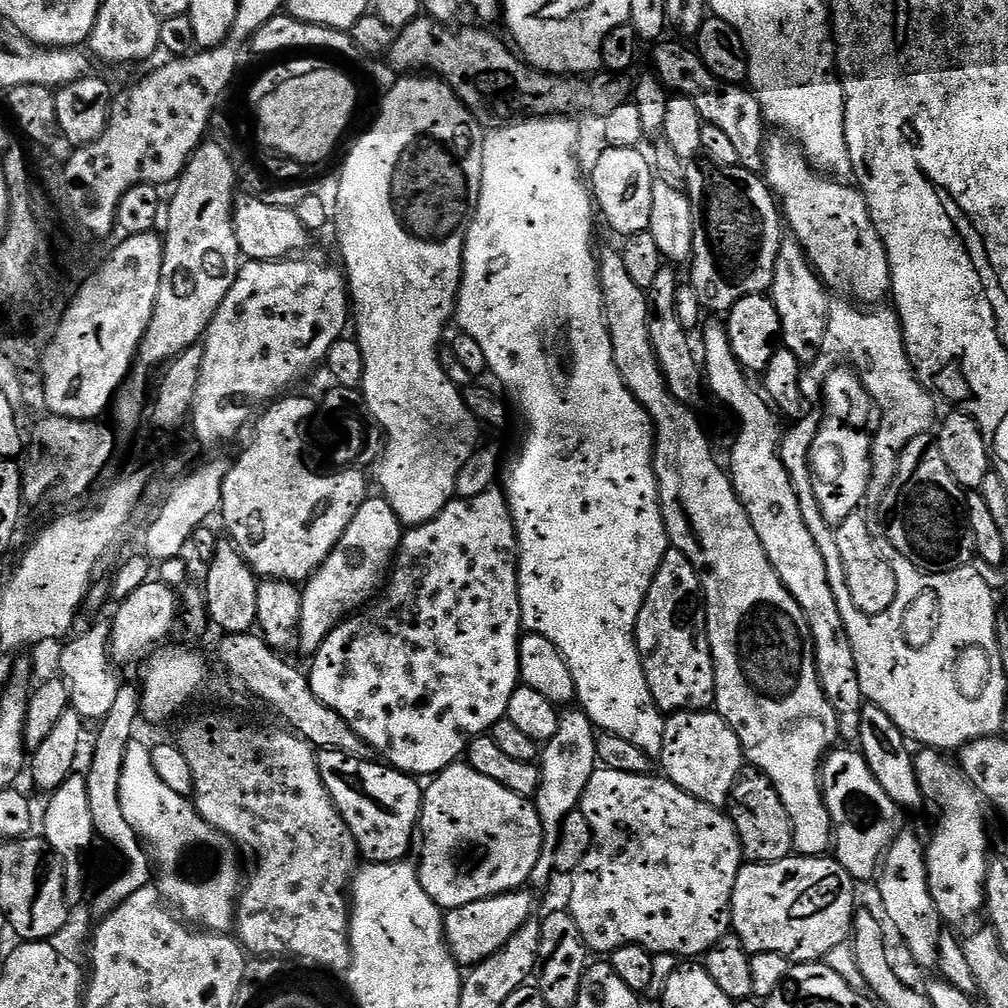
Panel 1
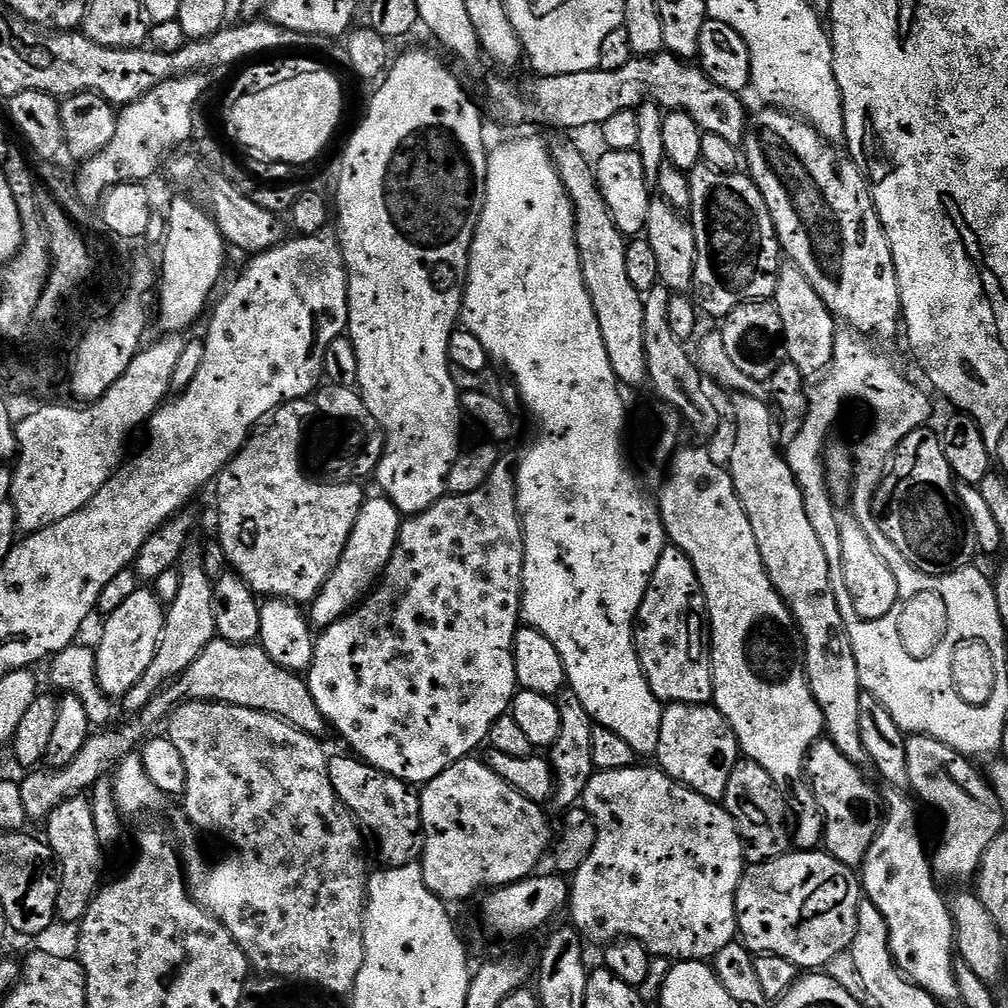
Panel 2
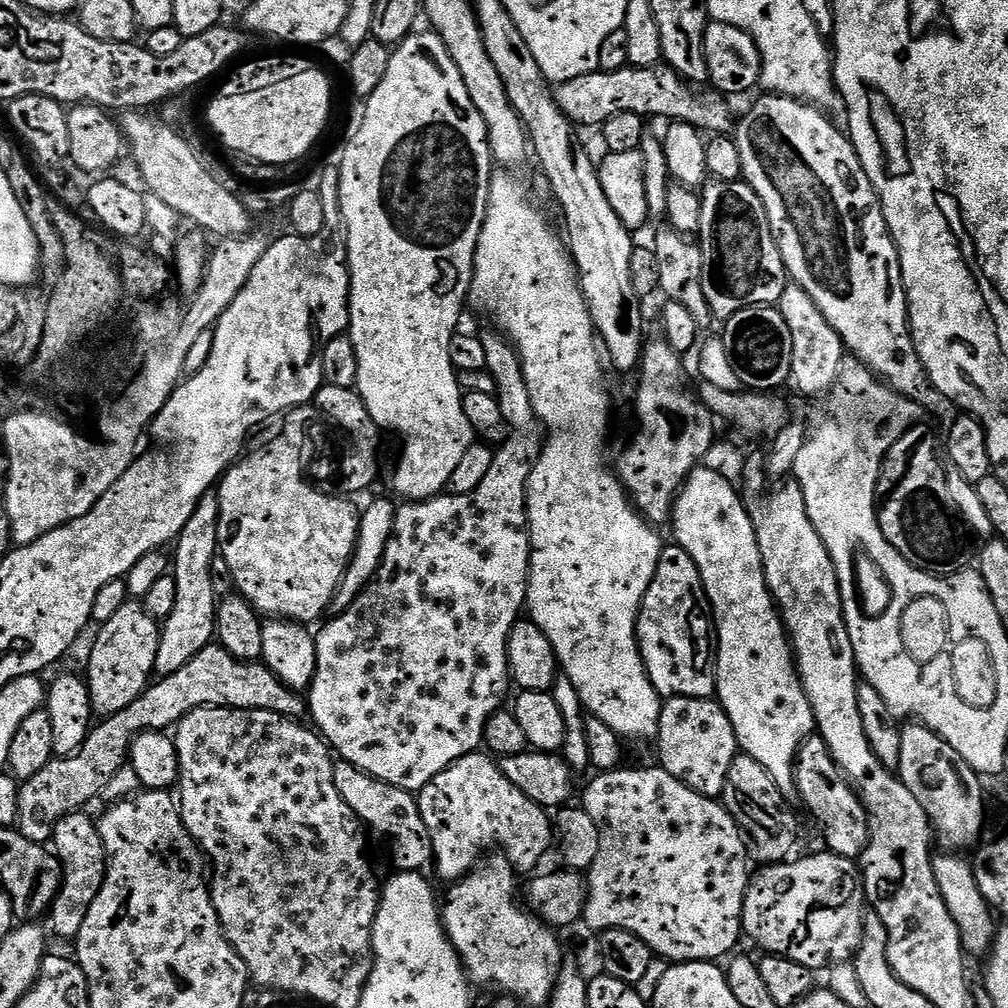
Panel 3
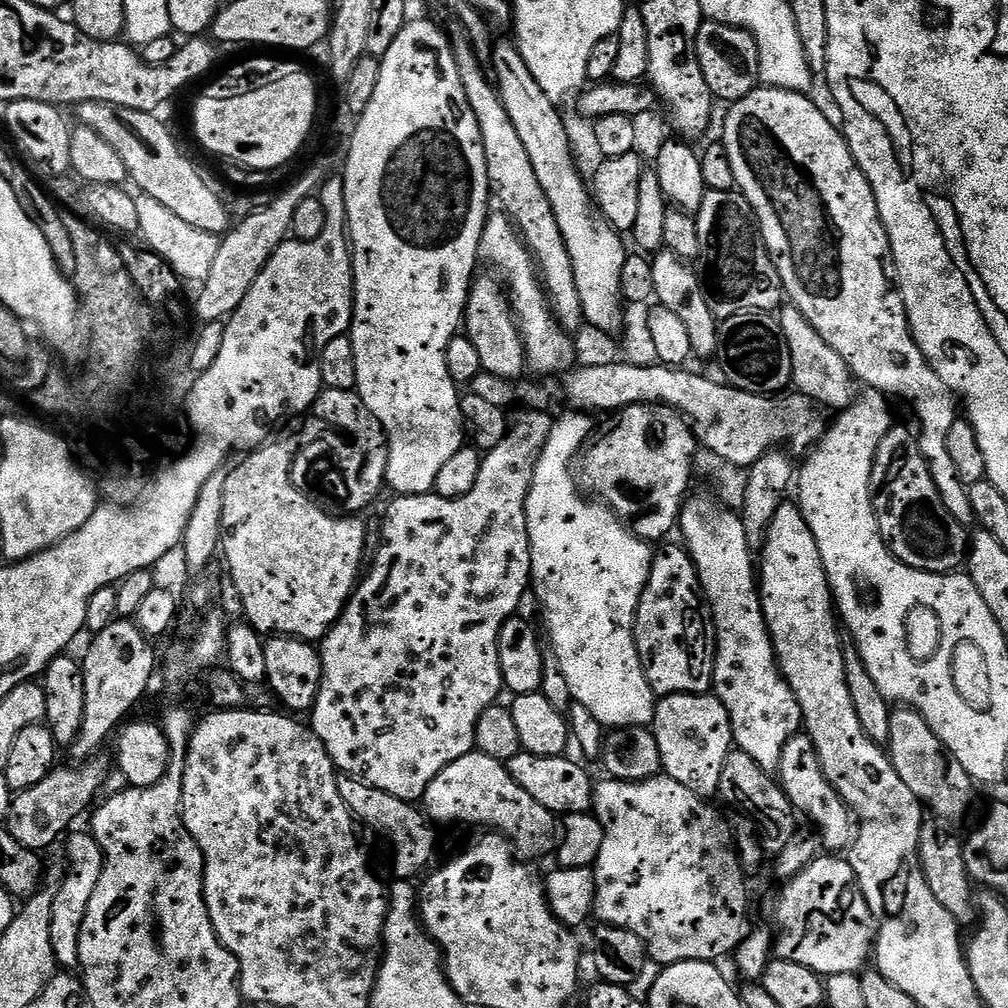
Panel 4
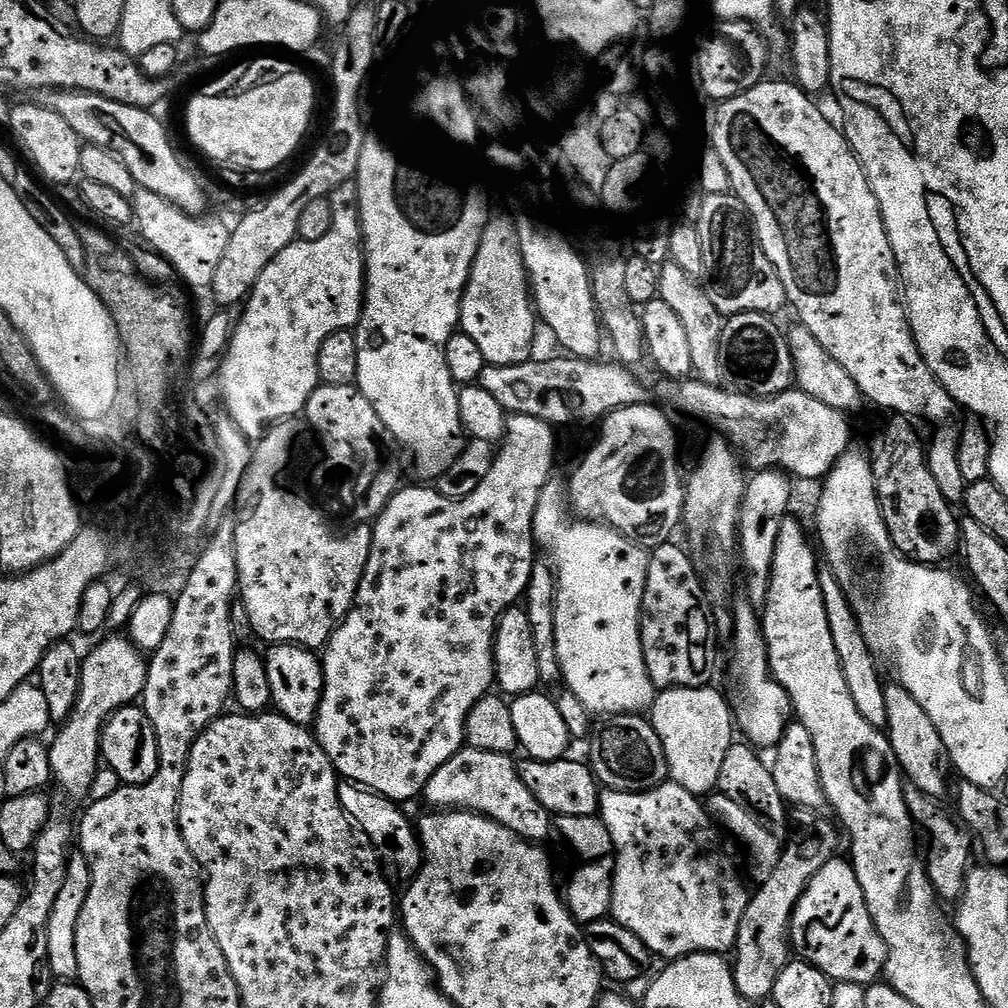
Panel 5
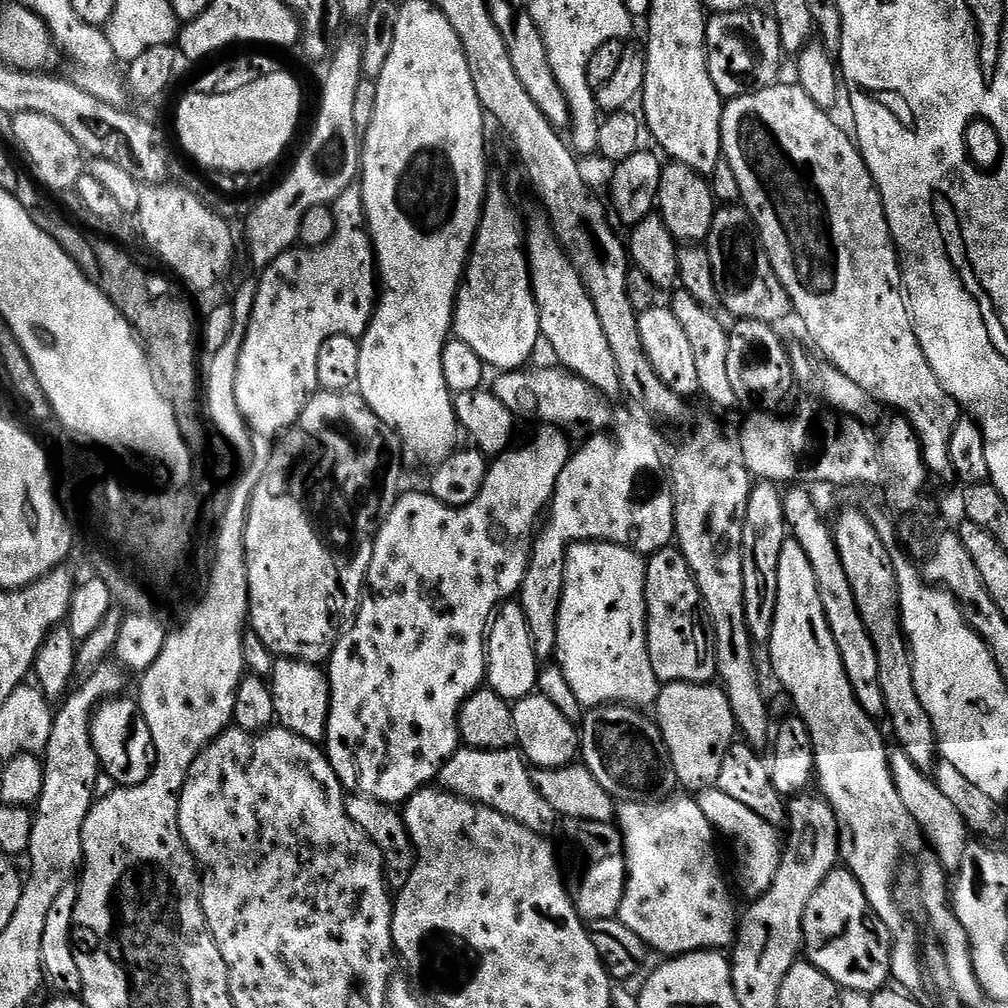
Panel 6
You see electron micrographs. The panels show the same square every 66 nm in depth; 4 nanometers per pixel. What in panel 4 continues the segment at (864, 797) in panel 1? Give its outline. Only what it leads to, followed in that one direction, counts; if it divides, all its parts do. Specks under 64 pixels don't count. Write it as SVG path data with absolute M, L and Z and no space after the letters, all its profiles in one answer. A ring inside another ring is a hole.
M807 734L794 735L786 742L778 769L778 783L793 809L800 814L805 812L816 823L815 831L829 853L844 854L851 849L860 833L860 822L824 777L816 747Z

